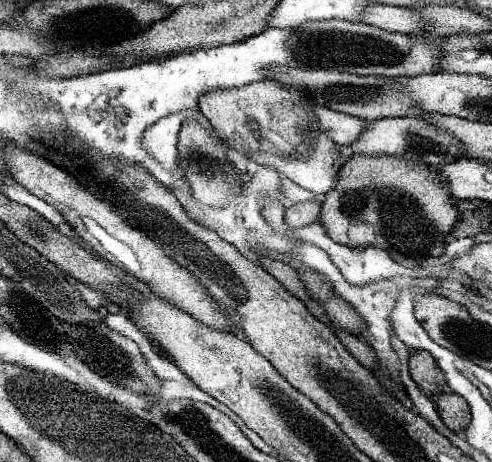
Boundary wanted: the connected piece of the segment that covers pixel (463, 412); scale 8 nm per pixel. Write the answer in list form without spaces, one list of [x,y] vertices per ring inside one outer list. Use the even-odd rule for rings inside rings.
[[[437,393],[431,399],[433,399],[443,423],[451,431],[463,431],[463,427],[469,425],[469,421],[471,421],[469,405],[463,397],[455,395],[455,393]]]

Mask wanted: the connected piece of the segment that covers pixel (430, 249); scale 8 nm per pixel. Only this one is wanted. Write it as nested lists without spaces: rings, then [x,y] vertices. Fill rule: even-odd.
[[[349,155],[341,167],[335,189],[325,195],[321,223],[335,243],[347,245],[351,219],[365,219],[377,229],[375,247],[387,251],[403,267],[421,267],[425,259],[445,253],[447,237],[459,211],[447,195],[447,185],[435,169],[419,159],[399,159],[395,155]]]

